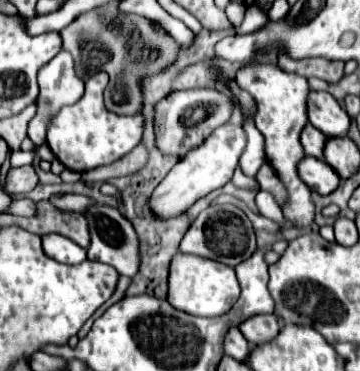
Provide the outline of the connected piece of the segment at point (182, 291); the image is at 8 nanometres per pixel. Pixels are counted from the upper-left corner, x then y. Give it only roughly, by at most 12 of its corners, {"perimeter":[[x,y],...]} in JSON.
{"perimeter":[[175,253],[167,301],[189,315],[227,313],[241,289],[213,259]]}

